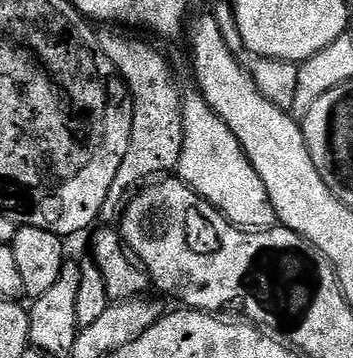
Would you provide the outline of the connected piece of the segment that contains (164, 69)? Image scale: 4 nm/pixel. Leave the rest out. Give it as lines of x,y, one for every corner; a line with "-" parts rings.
114,31
110,38
102,41
102,50
106,61
114,64
119,75
126,80
134,114
130,117
130,146
122,161
117,162
118,170
110,181
110,190
106,192
102,208
102,217
106,219
117,218
123,206
151,179
173,174
184,147
183,90
178,87
169,59
156,46
118,32
122,31

